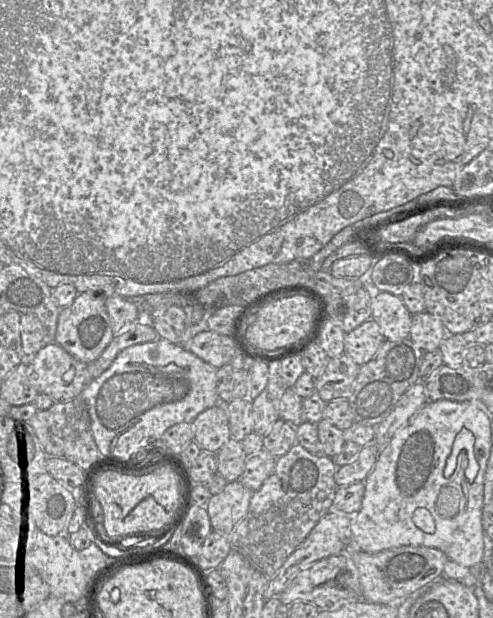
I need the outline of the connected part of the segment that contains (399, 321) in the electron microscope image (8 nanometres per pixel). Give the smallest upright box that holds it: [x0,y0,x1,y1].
[372,291,412,341]

